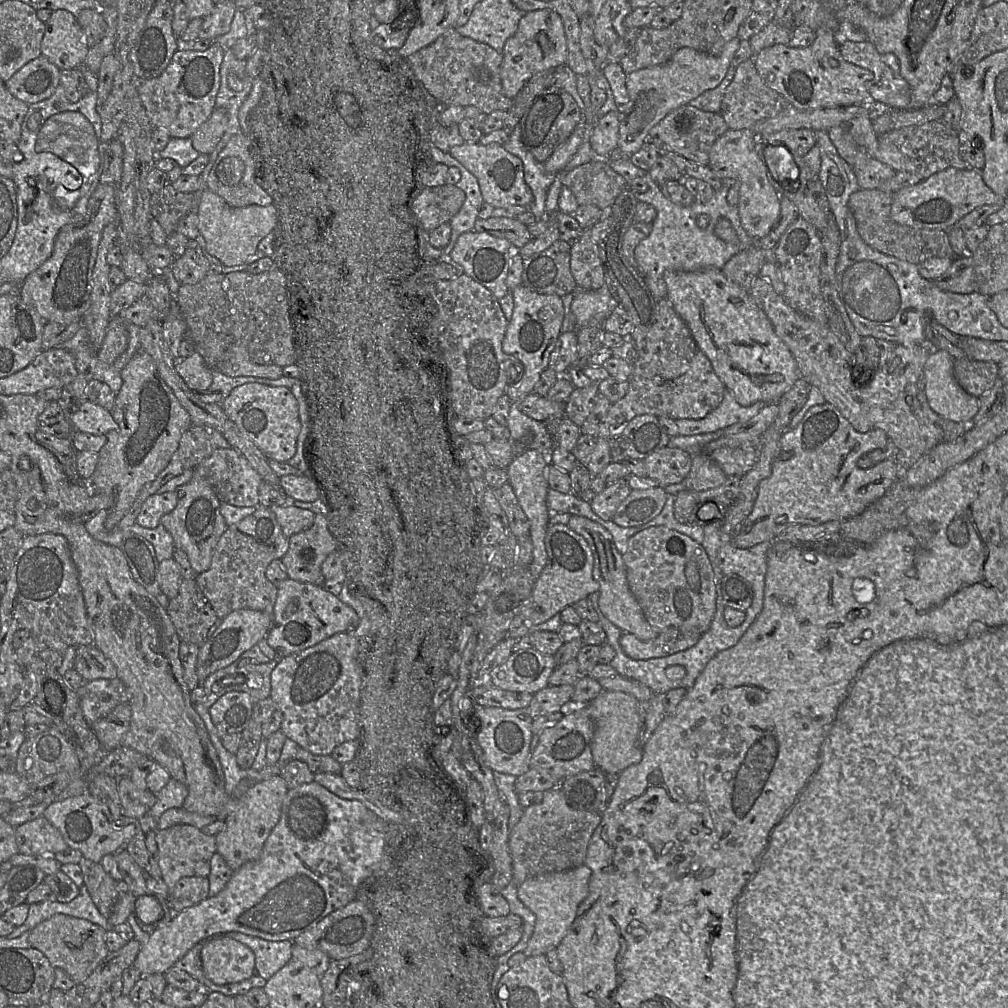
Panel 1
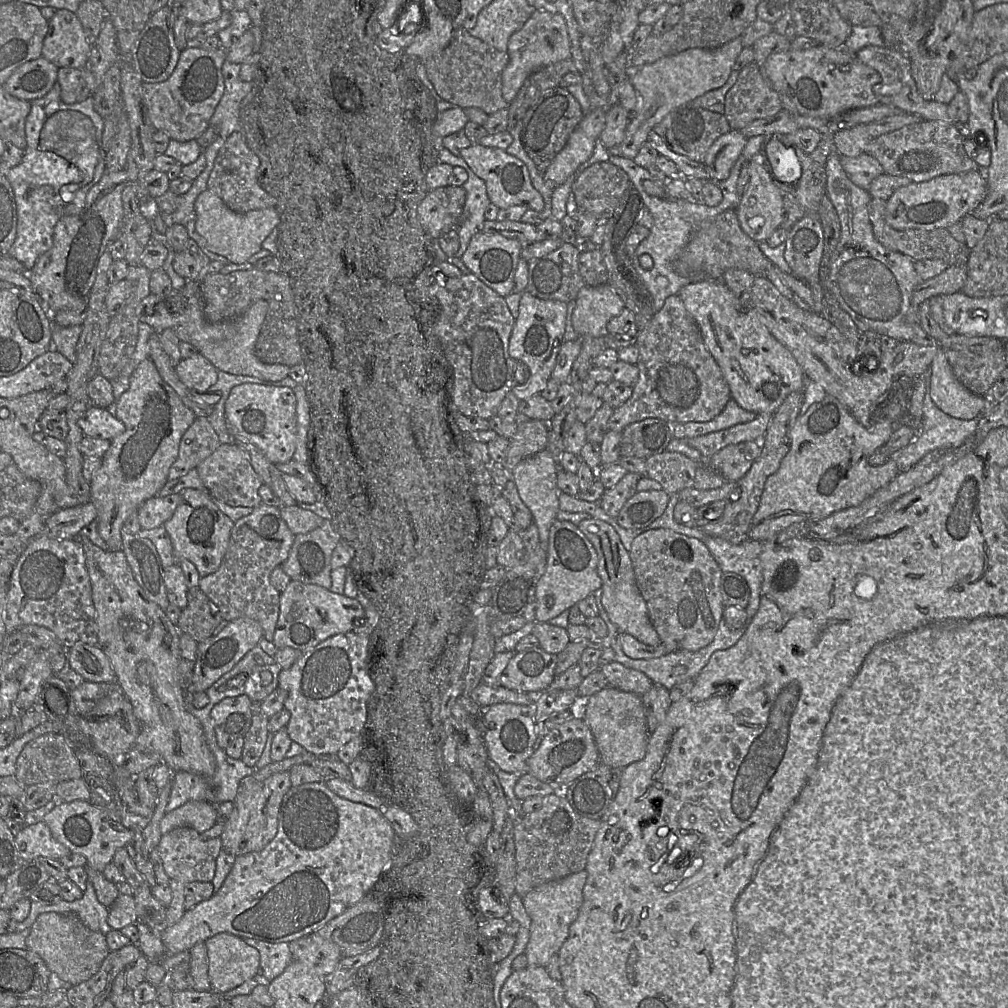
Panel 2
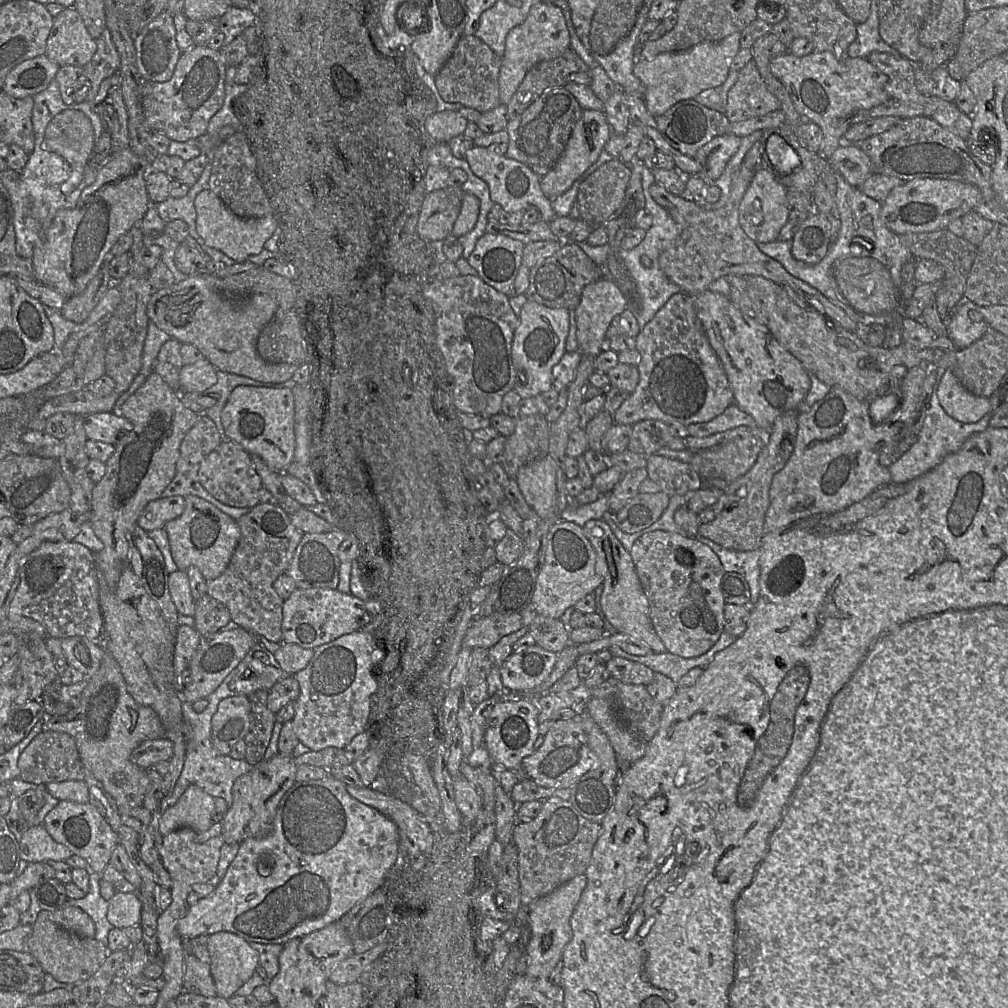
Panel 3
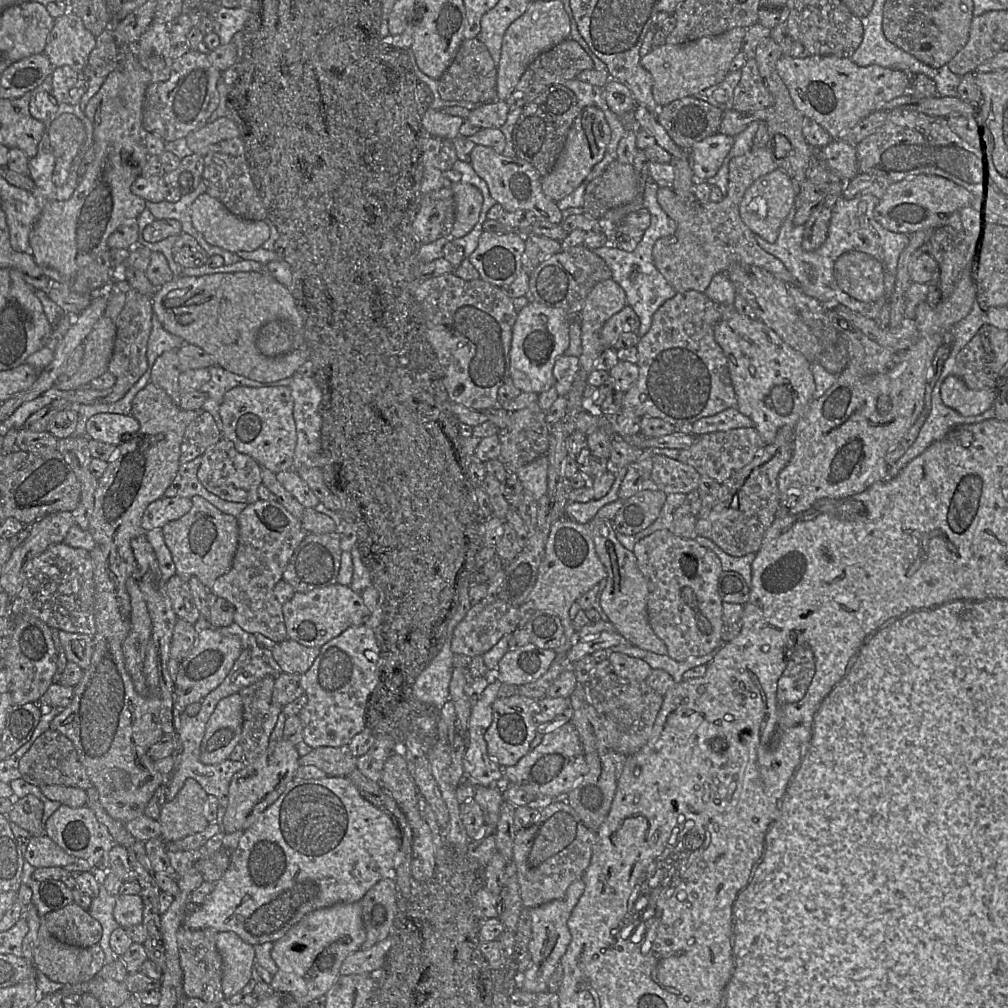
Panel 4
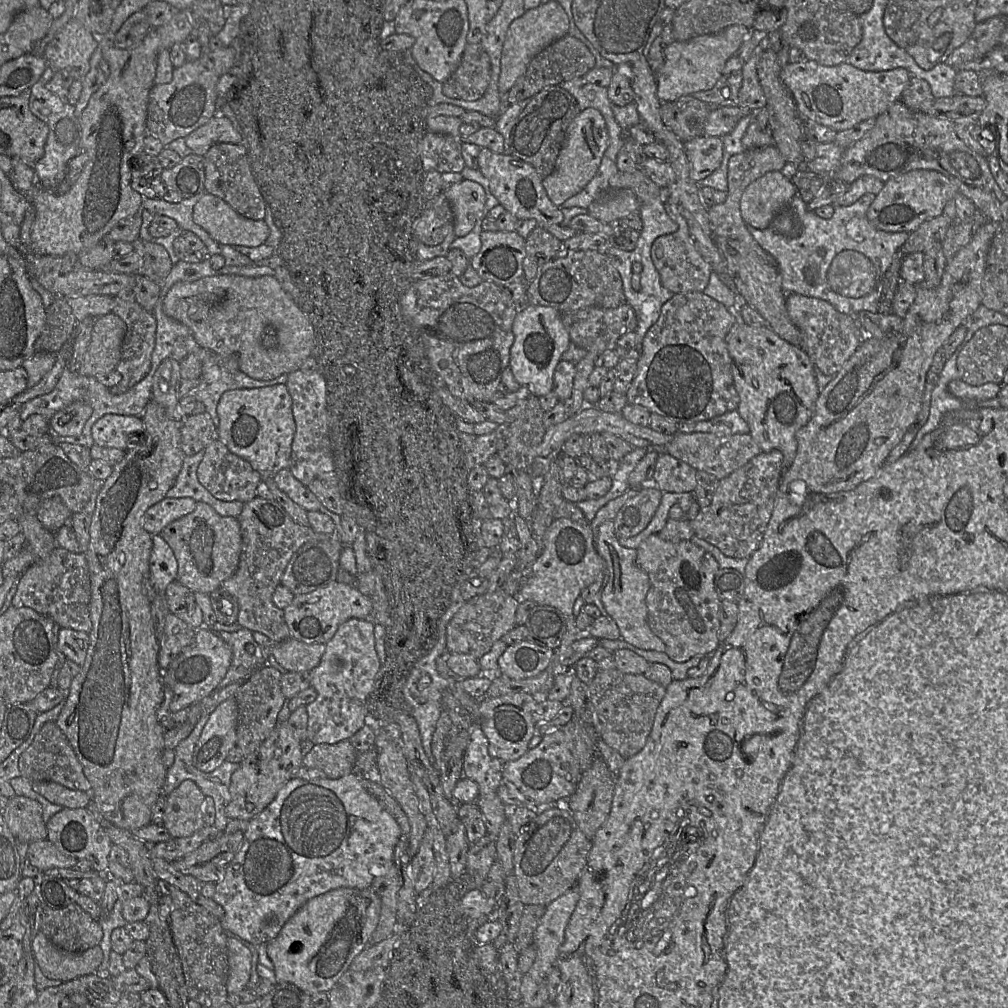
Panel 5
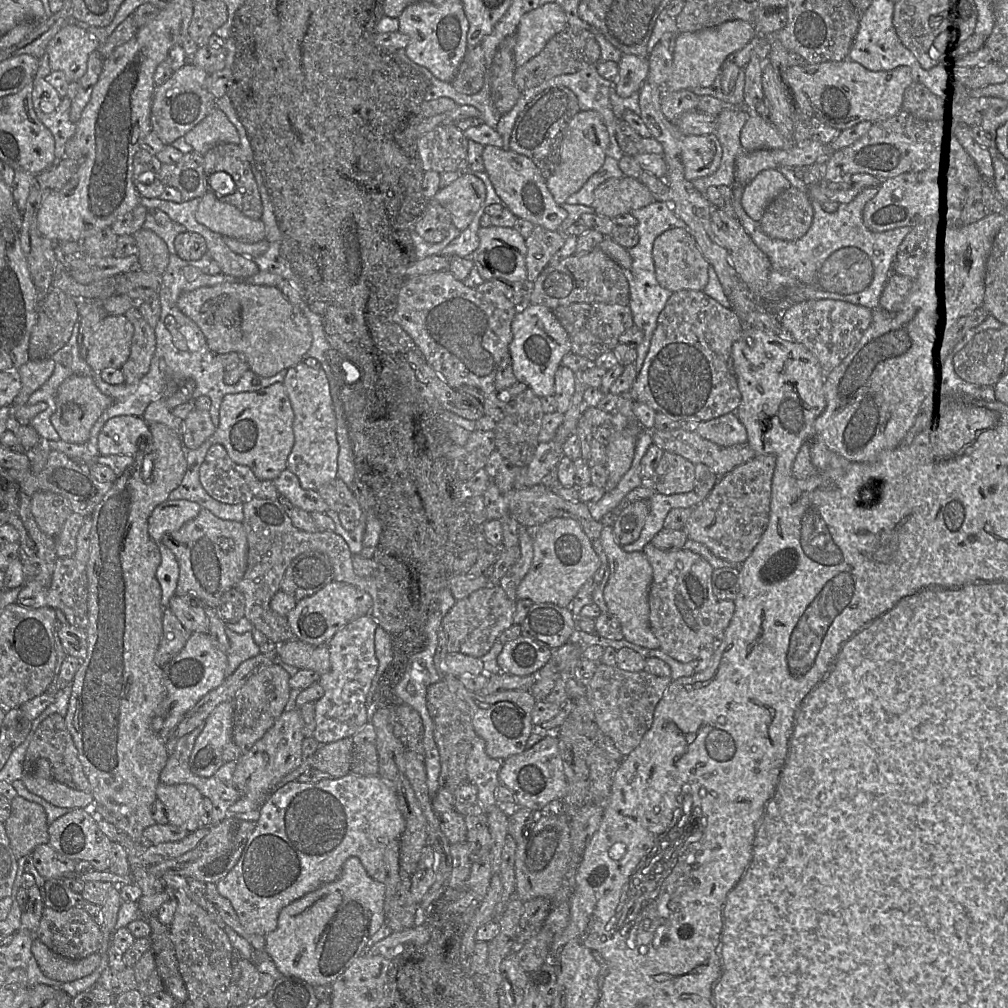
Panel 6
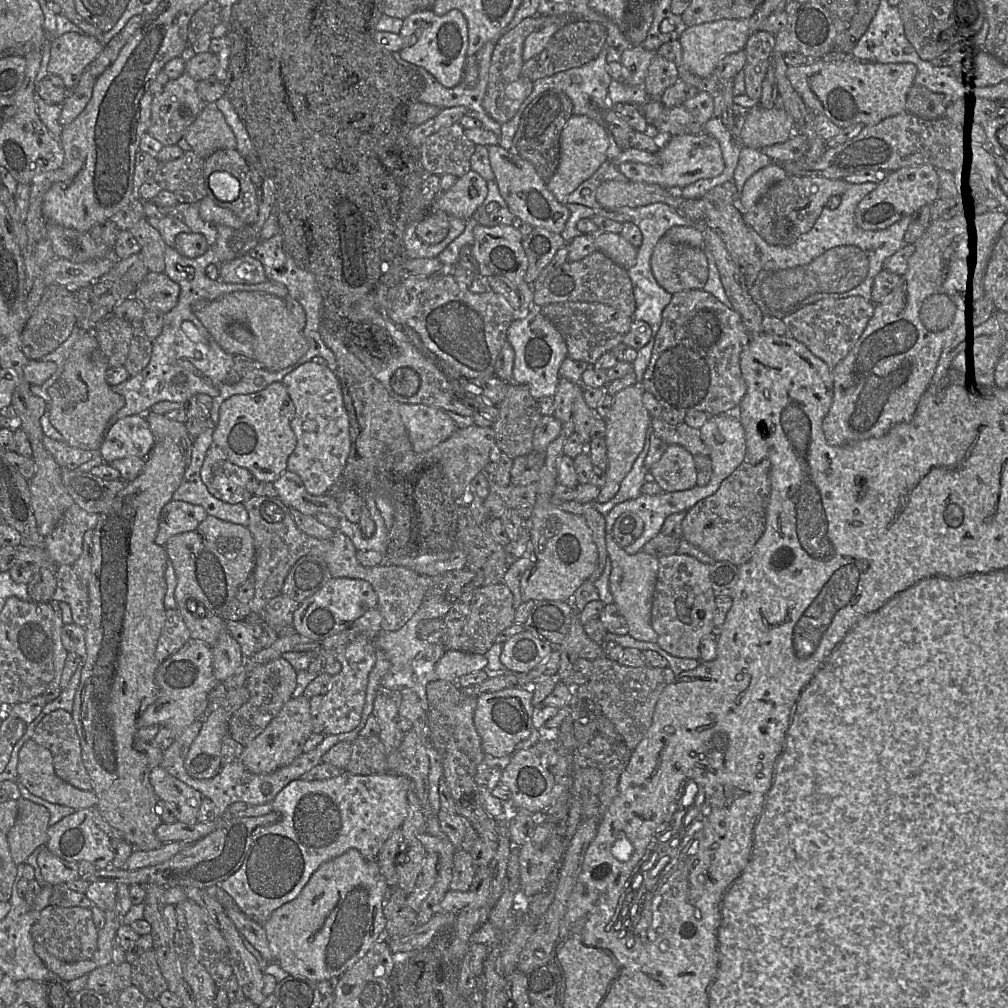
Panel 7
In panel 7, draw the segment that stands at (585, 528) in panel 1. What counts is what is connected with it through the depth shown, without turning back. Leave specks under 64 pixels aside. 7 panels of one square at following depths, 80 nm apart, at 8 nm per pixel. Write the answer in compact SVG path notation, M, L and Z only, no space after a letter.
M612 531L606 537L606 546L612 564L609 588L614 603L627 621L628 634L639 641L656 643L657 634L651 625L651 612L659 569L658 558L644 551L628 554L614 541Z

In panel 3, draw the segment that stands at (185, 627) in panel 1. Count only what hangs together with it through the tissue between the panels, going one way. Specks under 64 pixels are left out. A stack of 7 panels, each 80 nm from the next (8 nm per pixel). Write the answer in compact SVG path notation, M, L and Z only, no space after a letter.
M207 593L195 601L194 628L200 636L216 633L231 620L225 605Z

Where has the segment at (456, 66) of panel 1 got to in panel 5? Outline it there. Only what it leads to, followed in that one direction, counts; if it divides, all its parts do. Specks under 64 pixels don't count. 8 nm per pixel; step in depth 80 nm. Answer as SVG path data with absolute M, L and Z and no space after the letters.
M467 43L460 62L451 76L442 83L442 92L450 98L474 101L485 93L491 79L491 62L482 43Z

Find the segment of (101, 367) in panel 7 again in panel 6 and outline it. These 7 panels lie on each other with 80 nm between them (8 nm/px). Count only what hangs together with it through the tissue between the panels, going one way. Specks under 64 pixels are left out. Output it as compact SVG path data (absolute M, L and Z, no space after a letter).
M72 375L60 384L55 401L56 410L50 417L51 424L61 440L74 444L82 444L89 439L93 425L113 403L98 389L92 377L79 375Z

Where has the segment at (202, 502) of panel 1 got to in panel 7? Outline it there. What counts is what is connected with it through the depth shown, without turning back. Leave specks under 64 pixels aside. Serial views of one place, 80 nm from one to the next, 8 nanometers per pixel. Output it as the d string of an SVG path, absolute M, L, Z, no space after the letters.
M208 515L196 529L171 537L164 547L177 578L174 592L177 608L186 607L191 612L195 612L195 609L199 608L191 603L196 601L204 606L207 614L221 617L235 598L239 587L253 574L255 567L254 541L249 529L243 525L223 521L211 515Z

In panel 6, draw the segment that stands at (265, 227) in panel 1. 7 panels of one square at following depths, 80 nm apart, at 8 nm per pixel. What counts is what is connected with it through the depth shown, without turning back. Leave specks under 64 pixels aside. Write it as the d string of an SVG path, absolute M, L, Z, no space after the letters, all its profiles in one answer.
M207 191L195 213L196 220L222 236L248 243L259 242L266 237L265 224L261 219L251 219L235 206L221 201Z

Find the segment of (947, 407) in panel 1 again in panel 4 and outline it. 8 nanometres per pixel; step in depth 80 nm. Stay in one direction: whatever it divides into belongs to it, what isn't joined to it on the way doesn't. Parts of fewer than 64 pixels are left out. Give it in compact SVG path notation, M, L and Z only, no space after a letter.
M954 375L945 378L940 391L943 403L966 417L980 415L991 408L997 395L996 387L972 390Z

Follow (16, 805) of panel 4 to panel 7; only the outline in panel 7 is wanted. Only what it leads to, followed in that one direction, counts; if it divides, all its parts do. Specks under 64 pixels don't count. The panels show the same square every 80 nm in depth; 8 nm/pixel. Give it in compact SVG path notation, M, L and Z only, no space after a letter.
M20 798L15 824L7 834L9 850L16 865L26 863L27 858L39 847L46 847L50 813L44 806Z

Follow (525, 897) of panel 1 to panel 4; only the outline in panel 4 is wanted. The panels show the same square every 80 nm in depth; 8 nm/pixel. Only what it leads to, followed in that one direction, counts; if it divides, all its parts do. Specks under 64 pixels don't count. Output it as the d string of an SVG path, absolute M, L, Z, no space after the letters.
M578 879L568 887L564 897L536 908L529 908L532 919L532 936L528 944L528 952L531 954L532 962L524 974L520 975L520 987L522 989L528 992L548 991L549 979L557 965L561 963L561 958L571 942L568 919L584 889L584 881Z

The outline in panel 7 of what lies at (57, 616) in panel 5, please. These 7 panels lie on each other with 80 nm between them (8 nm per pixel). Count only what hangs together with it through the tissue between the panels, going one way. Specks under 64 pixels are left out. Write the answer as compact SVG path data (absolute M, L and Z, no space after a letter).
M73 565L57 566L56 590L51 603L60 602L70 606L73 623L85 628L89 621L88 585L82 583Z

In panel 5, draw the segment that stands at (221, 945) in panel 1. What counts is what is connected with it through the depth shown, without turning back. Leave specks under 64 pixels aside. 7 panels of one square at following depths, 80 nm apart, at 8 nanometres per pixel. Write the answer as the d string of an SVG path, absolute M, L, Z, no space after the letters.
M228 935L227 949L229 975L226 987L231 994L246 989L250 979L252 955L245 943L234 935Z

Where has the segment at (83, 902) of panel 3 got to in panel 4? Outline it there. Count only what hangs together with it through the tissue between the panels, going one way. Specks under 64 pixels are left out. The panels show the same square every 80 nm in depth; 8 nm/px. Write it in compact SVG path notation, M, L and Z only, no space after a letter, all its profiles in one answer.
M99 882L99 885L99 894L92 898L88 912L102 926L102 935L99 945L105 953L104 963L112 964L116 955L110 948L109 940L111 933L120 927L113 916L116 896L109 894L102 883Z

